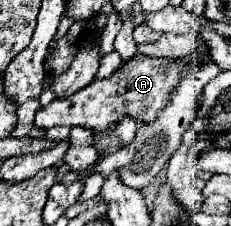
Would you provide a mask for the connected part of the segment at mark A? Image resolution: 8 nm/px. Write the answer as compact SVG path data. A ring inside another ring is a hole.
M135 55L135 59L125 63L109 79L93 81L79 93L65 99L53 99L47 107L37 109L35 127L51 129L59 125L69 125L69 127L83 125L89 129L107 129L113 127L123 115L129 115L141 123L155 121L157 111L165 107L171 89L179 83L179 67L181 67L179 61Z

